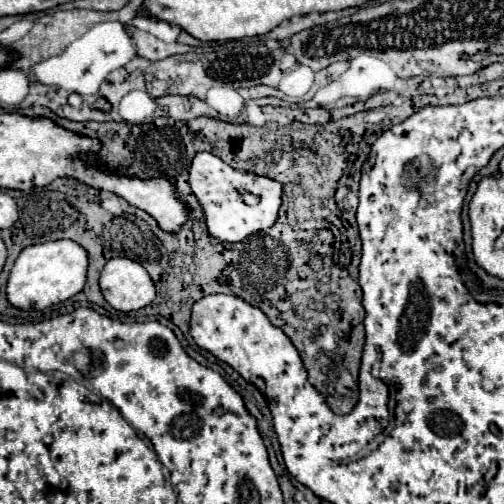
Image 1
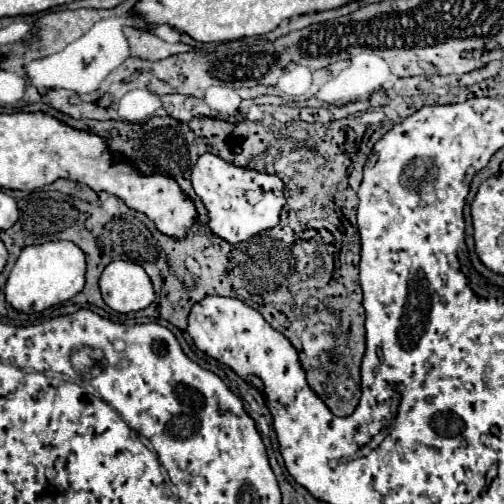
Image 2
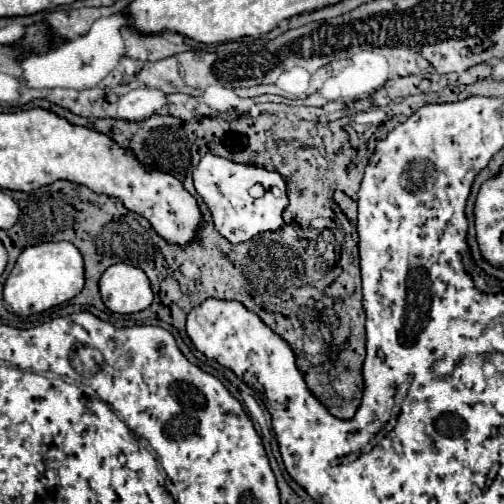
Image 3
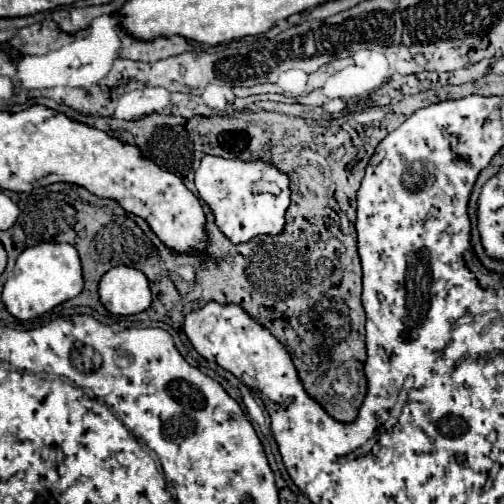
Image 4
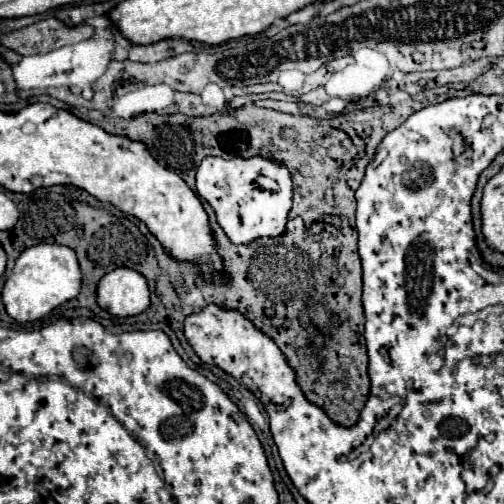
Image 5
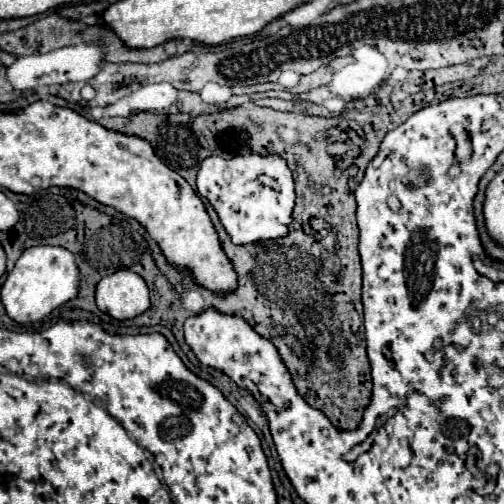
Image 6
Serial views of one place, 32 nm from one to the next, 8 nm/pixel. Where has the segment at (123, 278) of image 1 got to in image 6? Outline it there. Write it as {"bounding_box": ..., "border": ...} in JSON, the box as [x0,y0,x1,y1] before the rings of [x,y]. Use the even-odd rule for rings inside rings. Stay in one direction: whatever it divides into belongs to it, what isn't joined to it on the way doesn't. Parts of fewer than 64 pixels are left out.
{"bounding_box":[96,270,150,320],"border":[[[130,270],[104,276],[96,288],[96,306],[116,320],[136,318],[150,306],[146,282]]]}

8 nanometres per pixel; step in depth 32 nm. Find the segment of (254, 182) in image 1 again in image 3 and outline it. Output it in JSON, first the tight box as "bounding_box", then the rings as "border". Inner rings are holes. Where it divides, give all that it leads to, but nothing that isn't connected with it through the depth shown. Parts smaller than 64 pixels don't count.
{"bounding_box":[194,154,288,244],"border":[[[206,154],[194,170],[194,188],[210,208],[216,230],[232,244],[246,242],[258,232],[276,232],[284,224],[282,212],[288,206],[286,178],[280,176],[276,170],[254,164],[240,164],[214,154]],[[252,188],[260,188],[258,198],[252,196]]]}

